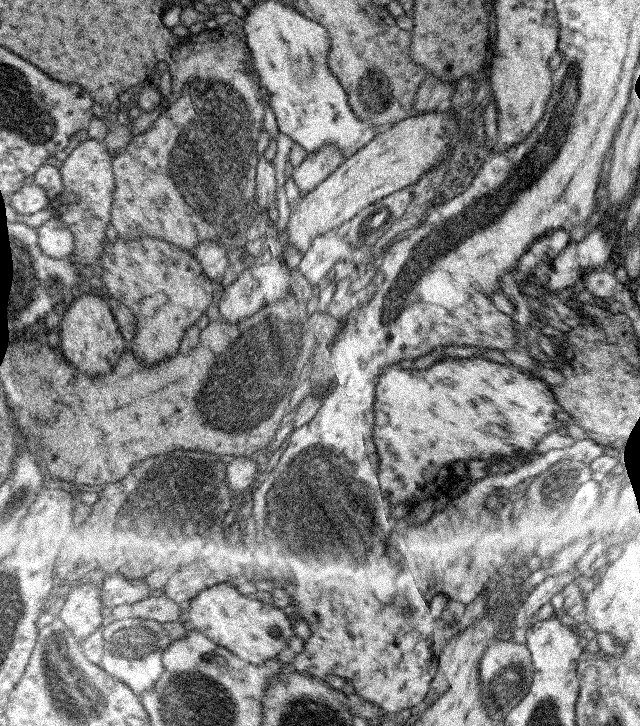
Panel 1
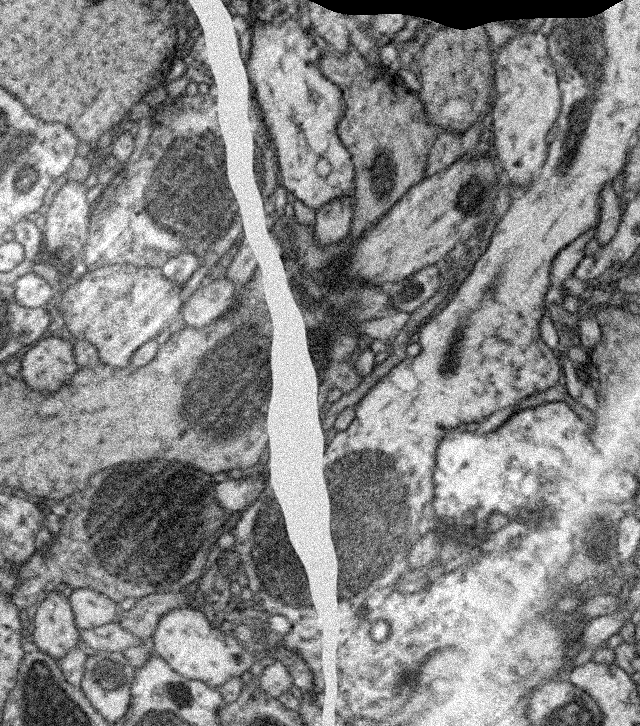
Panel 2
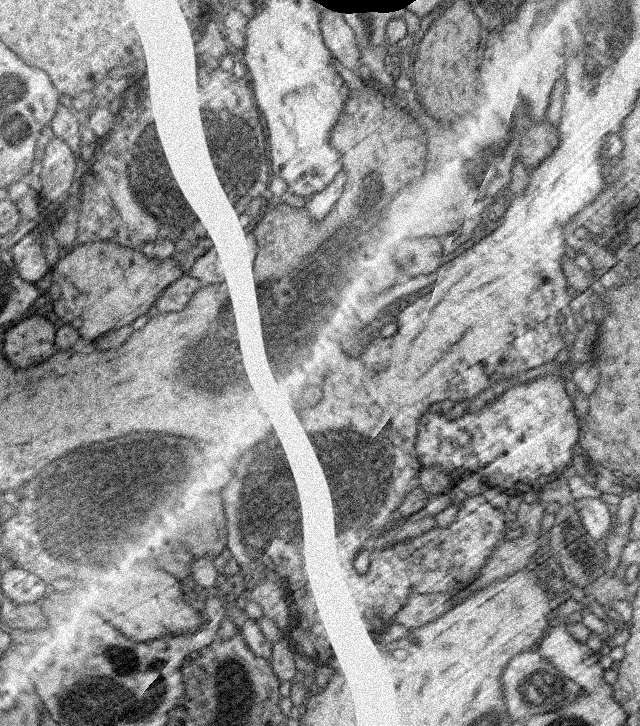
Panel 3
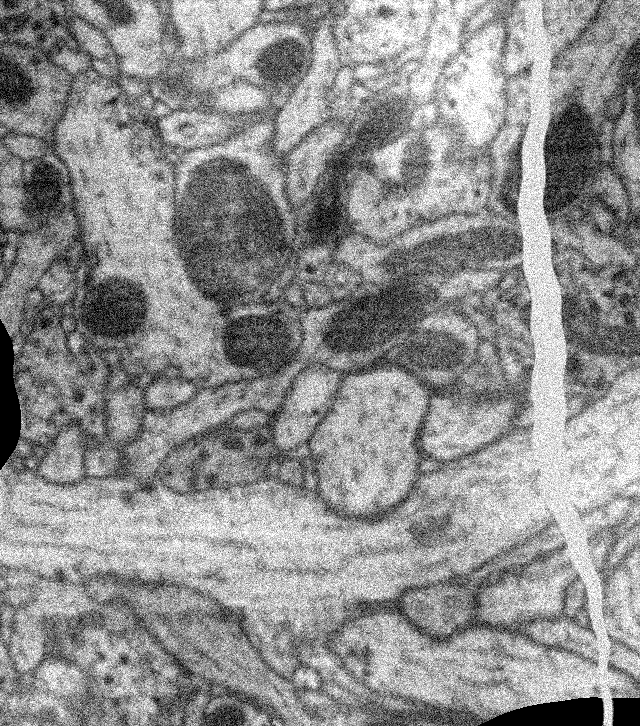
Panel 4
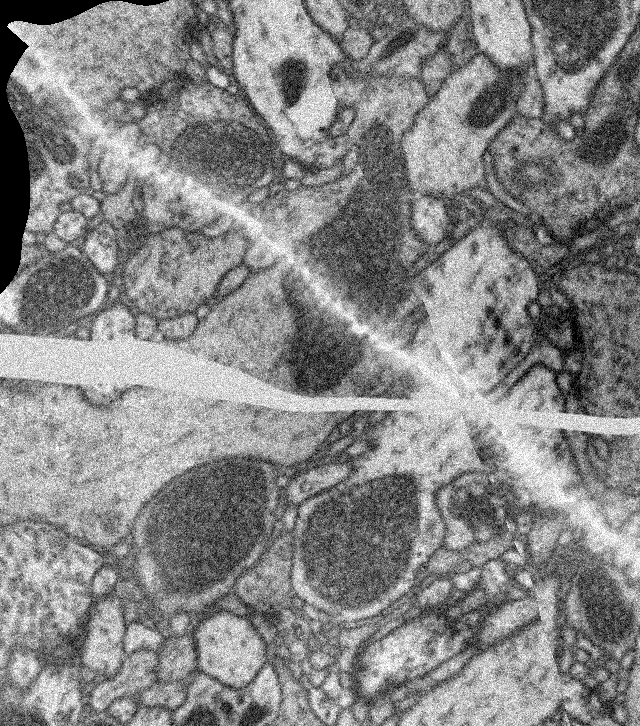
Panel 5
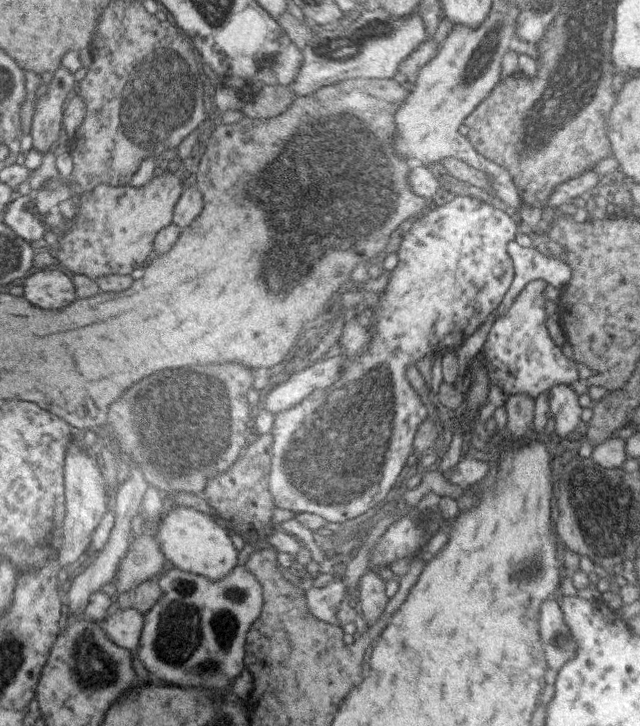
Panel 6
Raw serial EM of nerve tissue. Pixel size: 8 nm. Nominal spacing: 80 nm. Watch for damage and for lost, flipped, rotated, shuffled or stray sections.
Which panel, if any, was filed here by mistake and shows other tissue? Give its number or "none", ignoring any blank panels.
4

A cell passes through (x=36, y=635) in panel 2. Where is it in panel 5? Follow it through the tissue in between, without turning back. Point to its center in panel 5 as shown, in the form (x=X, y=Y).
(x=103, y=650)

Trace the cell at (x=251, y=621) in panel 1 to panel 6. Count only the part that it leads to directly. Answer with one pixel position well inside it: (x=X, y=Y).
(x=194, y=543)

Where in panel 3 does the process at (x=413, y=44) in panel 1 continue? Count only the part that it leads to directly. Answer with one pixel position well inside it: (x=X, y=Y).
(x=444, y=68)

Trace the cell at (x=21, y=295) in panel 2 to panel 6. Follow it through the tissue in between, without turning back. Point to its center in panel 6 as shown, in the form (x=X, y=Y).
(x=21, y=220)

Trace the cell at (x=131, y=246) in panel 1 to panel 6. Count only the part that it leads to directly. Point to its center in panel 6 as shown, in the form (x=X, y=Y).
(x=114, y=233)

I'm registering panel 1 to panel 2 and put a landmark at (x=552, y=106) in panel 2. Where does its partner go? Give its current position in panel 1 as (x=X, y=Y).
(x=551, y=36)

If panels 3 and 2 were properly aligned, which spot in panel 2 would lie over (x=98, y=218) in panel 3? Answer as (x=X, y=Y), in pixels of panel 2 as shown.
(x=113, y=242)

